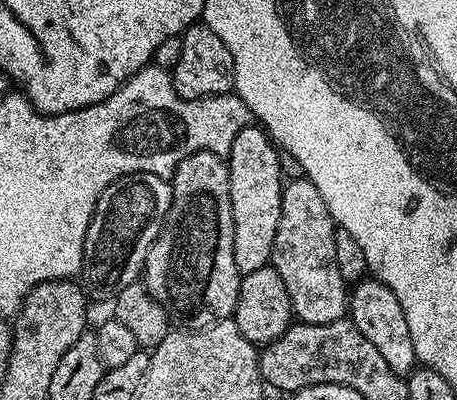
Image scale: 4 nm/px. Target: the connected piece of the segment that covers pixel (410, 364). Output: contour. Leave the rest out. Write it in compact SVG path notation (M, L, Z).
M374 276L364 277L362 280L354 283L349 290L349 320L381 352L385 359L385 364L393 368L393 372L404 376L416 369L417 359L415 349L413 348L413 336L409 336L409 324L405 321L405 311L402 310L397 296L385 288Z

